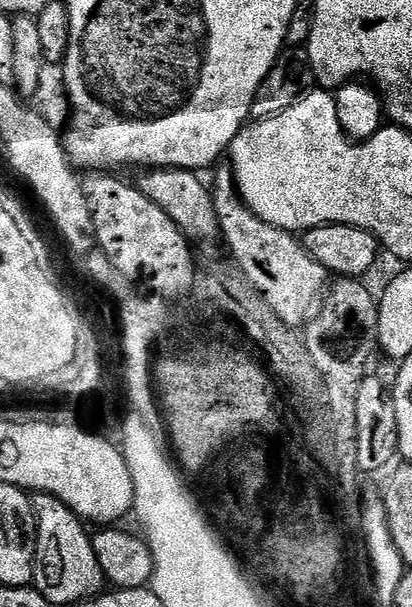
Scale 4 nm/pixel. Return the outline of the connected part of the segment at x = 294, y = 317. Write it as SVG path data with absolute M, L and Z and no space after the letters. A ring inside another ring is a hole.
M218 167L212 173L213 180L211 179L215 214L221 227L220 239L225 240L226 246L229 247L226 248L228 255L237 260L279 318L287 326L300 329L314 311L319 297L326 291L326 270L319 266L319 262L315 262L315 258L311 258L311 254L307 254L304 243L294 233L284 232L263 222L249 210L237 192L232 167L224 167Z

